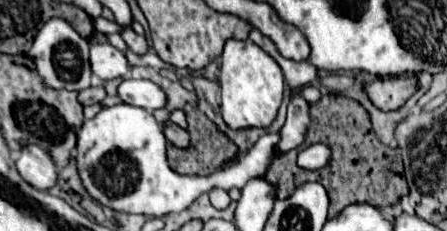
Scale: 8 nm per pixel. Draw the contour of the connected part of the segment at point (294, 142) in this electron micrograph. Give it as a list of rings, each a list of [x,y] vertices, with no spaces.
[[[293,95],[287,111],[287,121],[281,127],[281,141],[277,143],[279,151],[291,151],[299,147],[305,139],[309,125],[309,103],[301,95]]]

